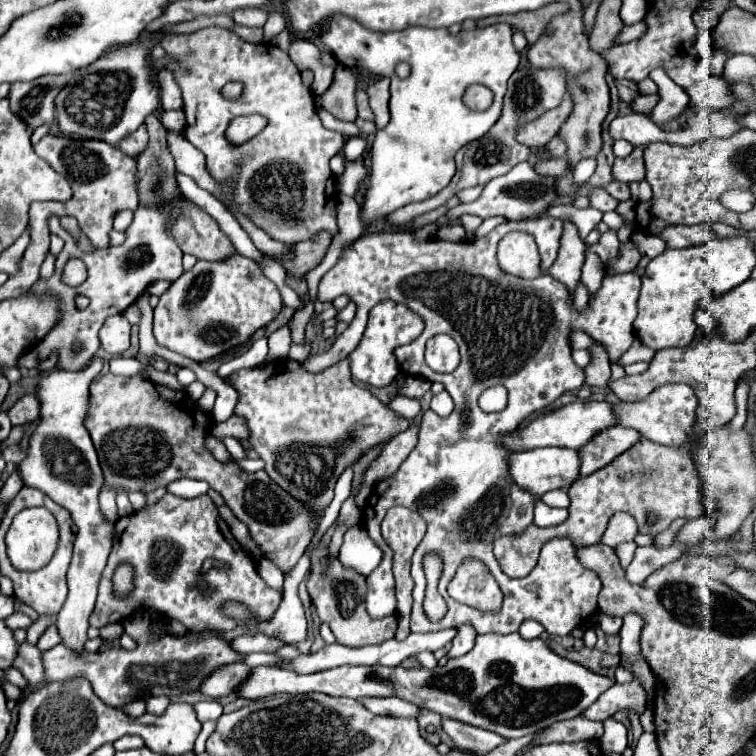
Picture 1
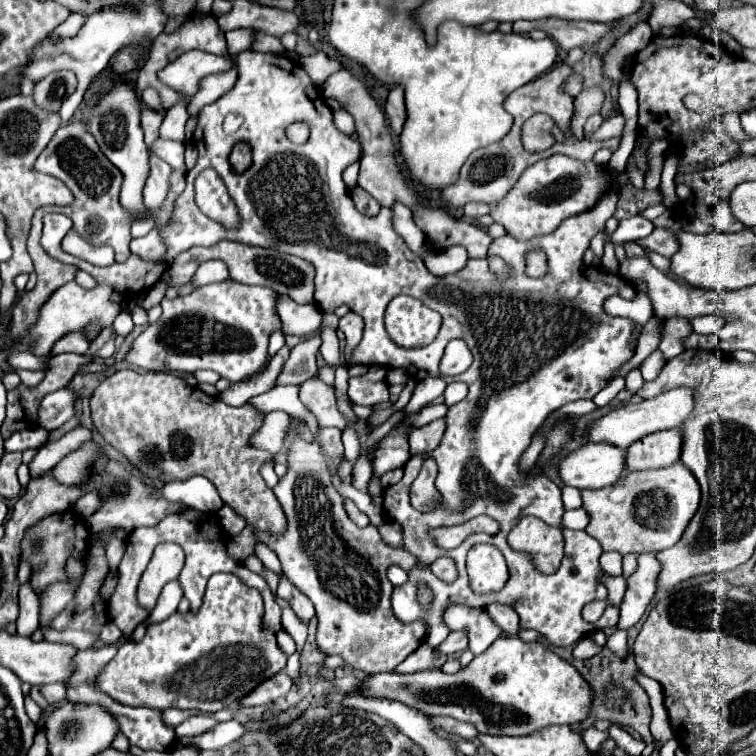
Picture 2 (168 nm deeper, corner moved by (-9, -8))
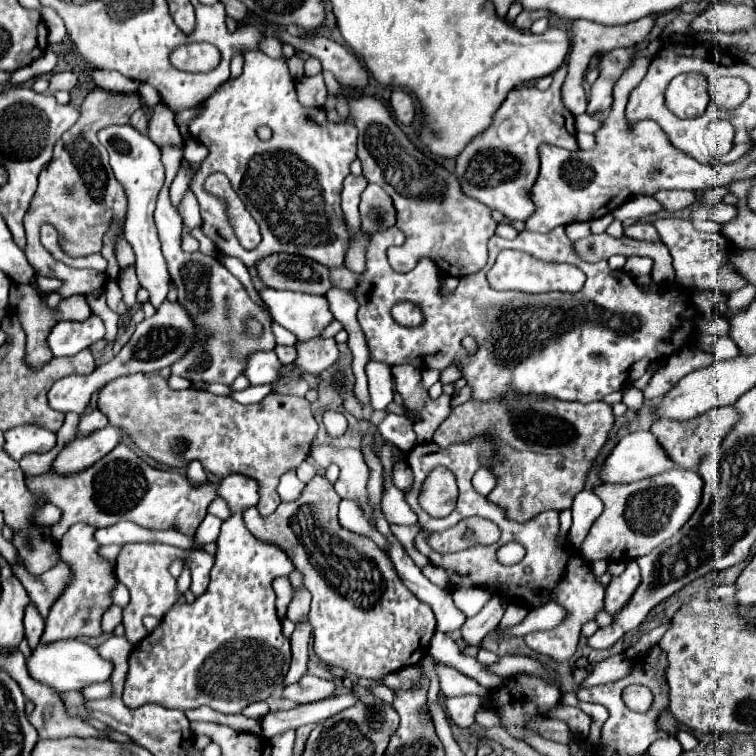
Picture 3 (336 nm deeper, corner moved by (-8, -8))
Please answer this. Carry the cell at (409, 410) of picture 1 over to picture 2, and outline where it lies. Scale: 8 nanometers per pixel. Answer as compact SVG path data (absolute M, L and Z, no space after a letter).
M370 367L366 375L348 379L348 397L358 405L388 403L388 383L384 367Z

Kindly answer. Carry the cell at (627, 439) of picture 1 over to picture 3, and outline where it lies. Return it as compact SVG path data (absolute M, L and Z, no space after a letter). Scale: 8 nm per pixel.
M719 407L713 409L709 413L703 413L695 419L687 419L687 421L657 421L651 425L651 433L655 435L655 439L659 441L659 445L663 447L663 451L667 451L667 455L671 455L671 459L675 459L677 467L683 469L695 469L699 465L699 461L703 459L703 455L707 455L709 451L713 451L715 447L721 445L723 437L729 433L729 429L735 425L737 421L737 411L733 407Z

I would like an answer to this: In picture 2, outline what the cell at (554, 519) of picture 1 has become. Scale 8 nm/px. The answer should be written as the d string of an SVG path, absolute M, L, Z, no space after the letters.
M578 507L578 509L564 513L564 527L568 527L568 529L586 529L588 521L590 519L588 519L588 513L584 507Z

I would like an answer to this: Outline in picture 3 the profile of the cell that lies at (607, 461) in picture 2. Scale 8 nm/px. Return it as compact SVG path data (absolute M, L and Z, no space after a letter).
M637 431L619 439L615 449L607 455L599 479L603 483L633 483L673 467L651 431Z

